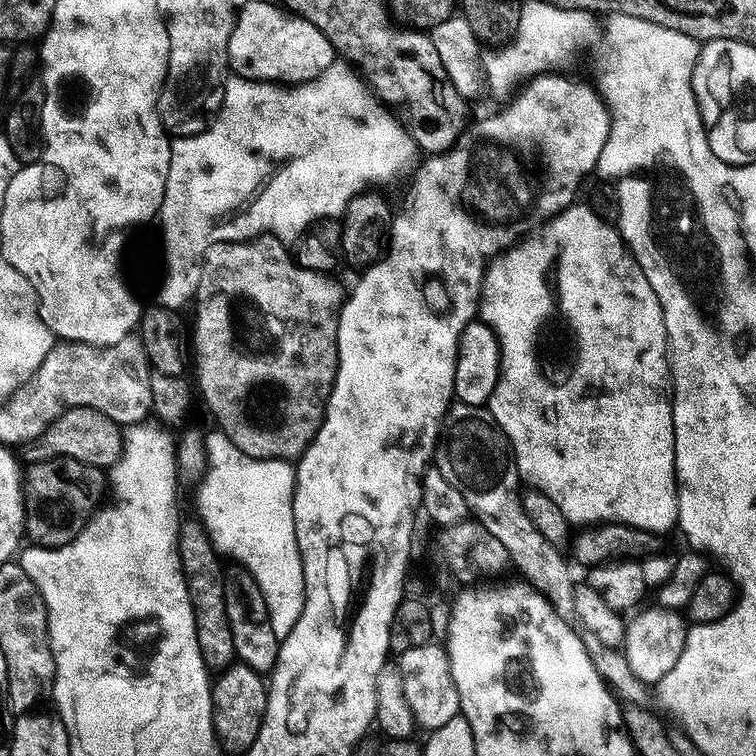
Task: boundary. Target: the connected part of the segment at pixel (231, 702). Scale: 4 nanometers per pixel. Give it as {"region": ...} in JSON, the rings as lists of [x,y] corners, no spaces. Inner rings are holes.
{"region":[[[236,662],[223,669],[212,684],[212,727],[216,730],[217,741],[225,753],[242,754],[254,746],[258,730],[264,721],[268,705],[266,680],[261,673],[250,666]]]}

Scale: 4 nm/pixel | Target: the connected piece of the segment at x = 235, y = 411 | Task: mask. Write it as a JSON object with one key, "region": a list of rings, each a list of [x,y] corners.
{"region":[[[267,234],[258,236],[243,242],[225,242],[211,244],[204,254],[204,269],[202,270],[202,282],[198,286],[194,297],[194,309],[196,308],[196,332],[191,333],[190,340],[194,345],[194,358],[196,354],[196,380],[198,392],[204,395],[212,416],[217,420],[219,431],[224,433],[242,454],[246,454],[255,460],[287,460],[295,461],[304,455],[308,445],[320,429],[320,423],[324,420],[324,410],[328,407],[328,396],[332,387],[336,384],[336,371],[340,369],[338,358],[338,346],[336,345],[336,331],[340,321],[342,309],[342,295],[340,288],[332,281],[331,275],[314,270],[306,270],[301,264],[296,263],[293,253],[286,249],[285,241],[277,240]]]}

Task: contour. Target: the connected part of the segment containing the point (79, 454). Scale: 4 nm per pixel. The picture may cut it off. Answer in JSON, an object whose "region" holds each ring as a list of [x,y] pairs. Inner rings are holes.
{"region":[[[70,408],[27,445],[28,460],[77,460],[101,470],[111,469],[124,450],[121,425],[115,424],[106,414],[93,408]]]}

